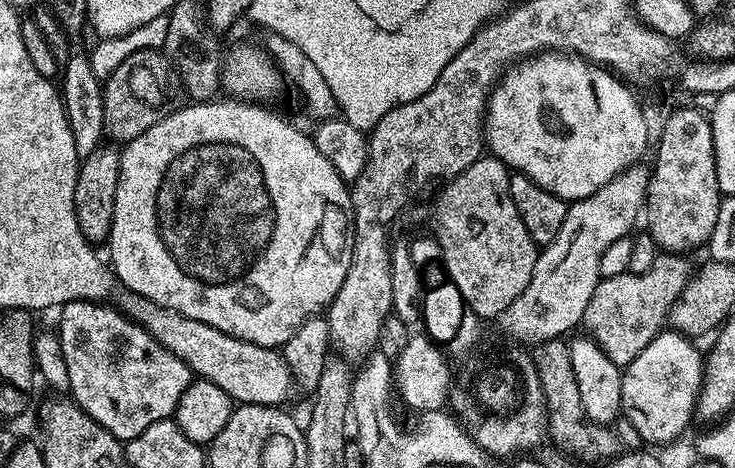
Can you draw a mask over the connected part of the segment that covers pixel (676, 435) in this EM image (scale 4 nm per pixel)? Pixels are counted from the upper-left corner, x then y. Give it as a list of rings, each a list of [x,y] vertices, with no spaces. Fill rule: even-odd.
[[[662,331],[622,370],[620,411],[638,430],[645,445],[661,446],[681,439],[696,416],[696,400],[704,384],[705,357],[692,344],[695,343],[682,332]]]

